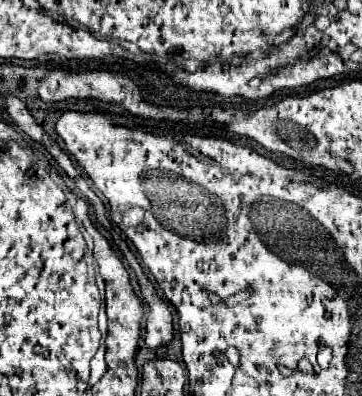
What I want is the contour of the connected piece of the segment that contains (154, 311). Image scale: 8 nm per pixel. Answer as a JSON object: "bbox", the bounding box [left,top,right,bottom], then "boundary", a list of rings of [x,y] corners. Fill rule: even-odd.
{"bbox":[113,236,173,350],"boundary":[[[117,236],[113,240],[117,244],[117,248],[123,252],[125,260],[129,262],[129,266],[135,270],[137,274],[137,280],[139,280],[139,286],[141,286],[141,294],[147,302],[147,320],[145,320],[145,342],[151,350],[167,344],[171,338],[173,338],[173,324],[171,324],[171,312],[167,308],[167,304],[159,298],[155,286],[151,284],[151,280],[147,278],[147,274],[143,272],[141,264],[137,262],[135,254],[129,250],[129,246]]]}

